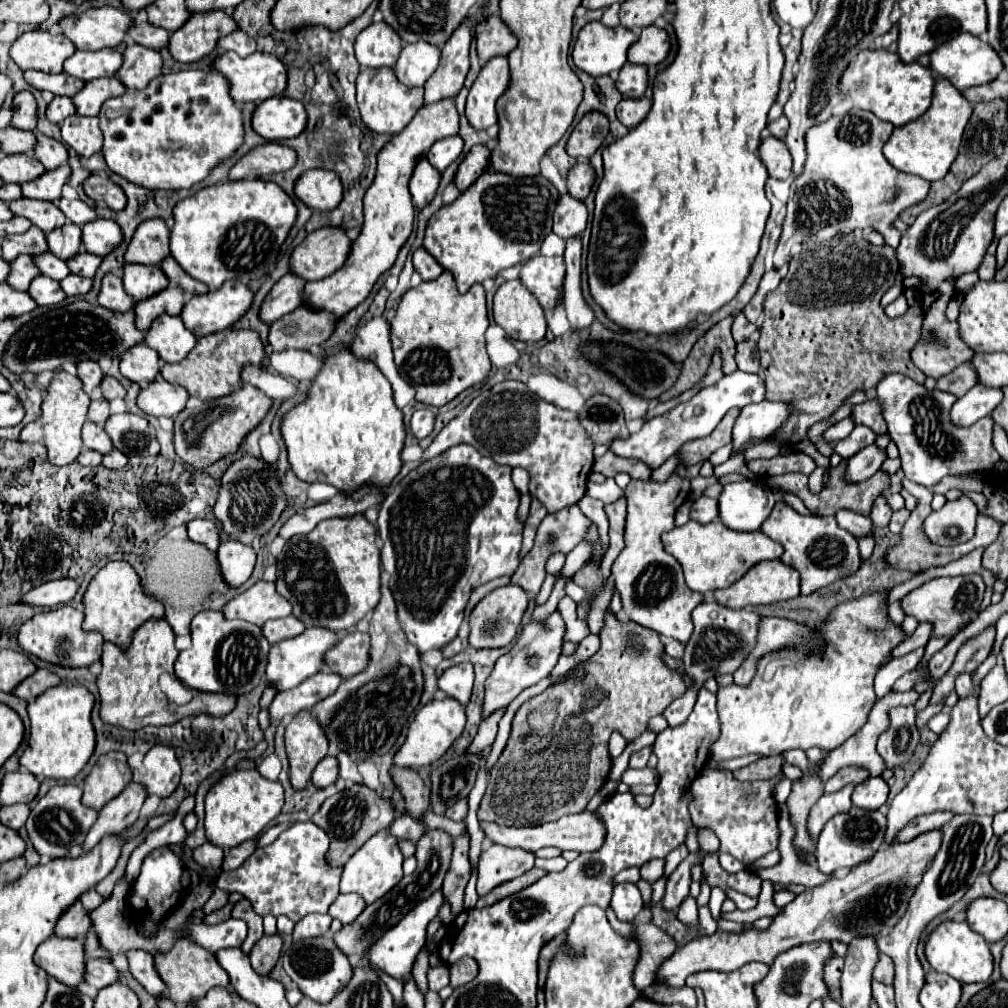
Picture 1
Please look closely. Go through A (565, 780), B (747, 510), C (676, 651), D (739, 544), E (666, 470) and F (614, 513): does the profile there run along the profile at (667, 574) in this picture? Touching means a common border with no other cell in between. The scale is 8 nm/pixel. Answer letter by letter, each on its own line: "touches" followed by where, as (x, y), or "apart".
A: touches (644, 626)
B: apart
C: touches (674, 639)
D: touches (679, 563)
E: touches (660, 481)
F: touches (623, 537)

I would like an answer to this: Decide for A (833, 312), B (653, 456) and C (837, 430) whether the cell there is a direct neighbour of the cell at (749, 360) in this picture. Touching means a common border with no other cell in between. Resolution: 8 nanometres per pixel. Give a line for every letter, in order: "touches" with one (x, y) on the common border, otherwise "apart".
A: touches (757, 353)
B: touches (747, 371)
C: apart

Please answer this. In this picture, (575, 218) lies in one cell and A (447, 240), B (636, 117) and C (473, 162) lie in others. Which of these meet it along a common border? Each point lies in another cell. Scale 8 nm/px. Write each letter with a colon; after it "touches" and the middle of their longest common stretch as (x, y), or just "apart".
A: touches (554, 212)
B: apart
C: apart

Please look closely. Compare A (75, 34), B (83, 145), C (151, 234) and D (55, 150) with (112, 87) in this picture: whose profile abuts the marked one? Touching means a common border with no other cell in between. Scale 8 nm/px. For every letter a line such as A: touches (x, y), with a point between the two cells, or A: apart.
A: apart
B: touches (86, 115)
C: apart
D: apart

